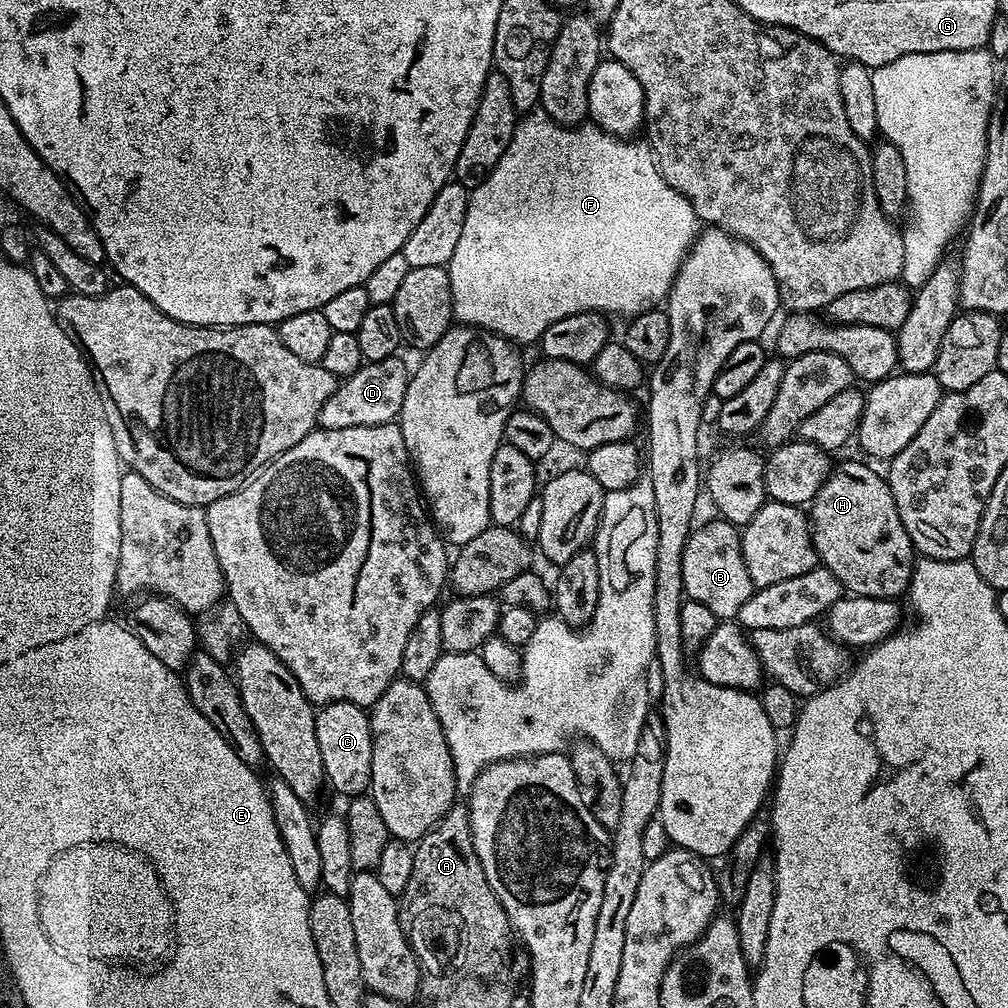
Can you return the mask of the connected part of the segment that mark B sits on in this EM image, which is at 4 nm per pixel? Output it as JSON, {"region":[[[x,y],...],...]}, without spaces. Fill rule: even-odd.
{"region":[[[715,519],[706,521],[701,528],[693,527],[688,535],[682,554],[682,582],[687,599],[702,602],[702,606],[714,610],[717,621],[732,622],[739,617],[754,589],[740,545],[741,529],[729,520]]]}

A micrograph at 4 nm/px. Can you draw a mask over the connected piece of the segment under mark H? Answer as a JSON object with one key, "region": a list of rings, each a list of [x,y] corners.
{"region":[[[860,460],[837,463],[812,499],[810,523],[816,558],[838,578],[845,593],[883,600],[900,598],[912,578],[912,539],[898,518],[887,479],[879,476],[871,463]]]}

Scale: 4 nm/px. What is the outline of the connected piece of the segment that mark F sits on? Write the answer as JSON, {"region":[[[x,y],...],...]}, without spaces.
{"region":[[[533,110],[519,117],[514,138],[506,146],[506,154],[498,158],[498,166],[486,179],[471,189],[466,210],[466,222],[462,222],[462,234],[454,258],[450,258],[447,270],[452,287],[452,315],[461,325],[480,328],[483,332],[493,332],[505,336],[517,346],[535,345],[547,328],[554,326],[562,318],[570,318],[583,312],[602,312],[609,317],[624,316],[631,318],[659,309],[667,301],[668,292],[674,286],[676,275],[688,252],[702,231],[702,222],[694,214],[694,206],[685,196],[678,194],[656,165],[651,147],[636,138],[612,136],[598,125],[585,122],[579,126],[565,126],[556,123],[552,116],[543,110]]]}

